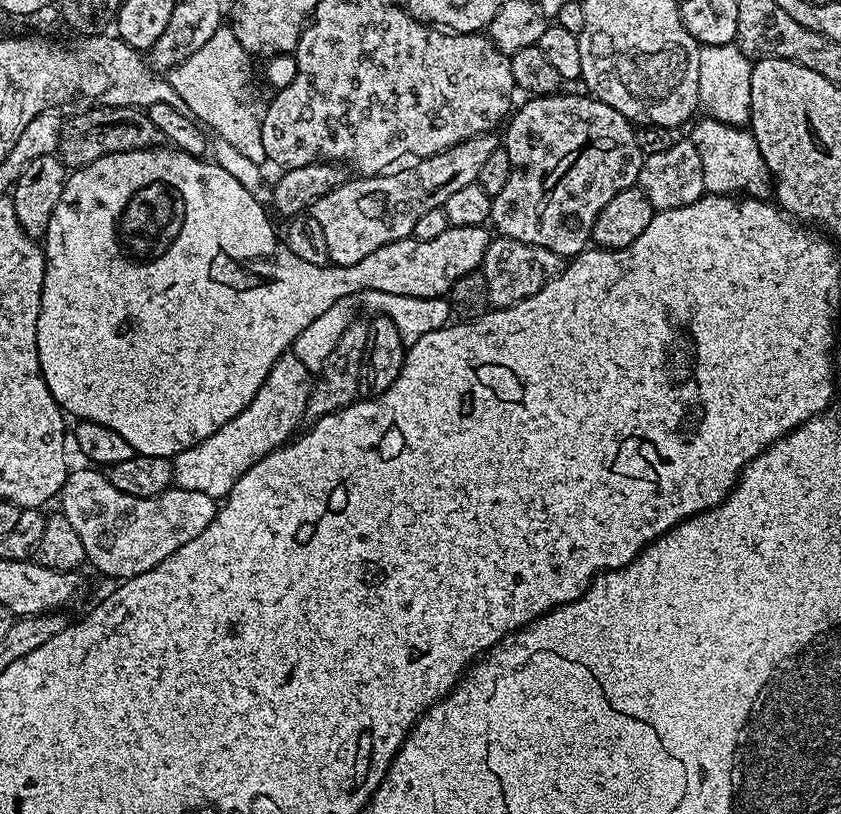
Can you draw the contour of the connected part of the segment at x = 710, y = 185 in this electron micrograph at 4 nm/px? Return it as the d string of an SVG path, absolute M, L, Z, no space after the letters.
M697 119L691 125L690 139L694 150L698 150L698 158L702 158L705 193L743 194L753 200L768 200L774 192L774 181L766 166L766 158L762 158L762 150L758 150L758 142L751 131L744 126L703 119Z

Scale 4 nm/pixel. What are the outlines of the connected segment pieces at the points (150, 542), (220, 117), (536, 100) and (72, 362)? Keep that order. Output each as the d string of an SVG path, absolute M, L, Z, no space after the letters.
M90 466L83 467L69 471L58 497L58 505L61 506L59 509L61 515L70 522L70 526L77 531L87 563L98 571L113 576L113 581L123 582L138 574L146 574L146 570L170 558L170 554L174 554L178 546L194 542L194 538L198 538L198 534L202 534L202 530L206 530L206 526L210 526L210 522L216 518L217 501L206 494L198 494L198 490L173 486L160 496L134 498L134 494L122 494L122 490L118 490L118 486L114 486L103 471Z
M223 24L201 50L186 62L169 69L166 79L182 98L185 109L201 125L224 138L235 150L254 163L267 161L261 136L262 100L254 92L250 76L251 57L238 42L232 28Z
M583 94L584 96L564 95L532 96L531 98L525 99L528 101L521 108L519 105L511 113L510 119L503 129L505 132L504 140L502 136L502 147L510 154L510 166L512 169L510 170L510 179L506 181L506 186L502 186L500 193L492 197L491 223L493 225L496 224L497 233L500 236L509 236L512 240L526 242L530 246L542 246L546 250L554 250L554 254L565 258L576 258L589 247L592 238L592 227L598 218L598 214L606 206L606 202L610 202L610 198L614 198L614 194L633 187L639 181L645 156L638 150L636 128L632 121L627 120L622 114L618 114L618 110L614 110L614 106L606 106L606 102L597 100L591 94Z
M175 146L106 154L69 175L62 190L62 198L58 198L58 206L54 206L48 233L42 238L44 285L41 290L41 313L38 314L36 323L40 369L46 378L50 394L54 394L61 409L69 417L76 416L77 421L89 420L102 426L110 426L110 430L122 434L122 438L130 442L133 453L174 458L182 450L190 450L190 446L210 438L210 434L226 426L230 418L242 414L242 410L250 406L254 394L258 394L262 382L266 382L280 355L289 351L298 334L302 334L302 330L306 330L306 326L310 326L314 318L322 318L322 314L326 314L330 306L334 306L340 300L353 298L352 296L359 297L361 293L366 292L385 292L414 298L447 294L454 282L458 282L458 278L477 271L483 265L490 239L490 233L487 232L489 229L484 226L450 226L445 232L438 234L438 238L409 238L390 242L374 250L374 254L366 254L366 258L362 258L362 262L354 266L321 266L314 262L305 262L304 259L298 258L298 254L290 251L287 243L282 242L281 237L280 240L276 237L276 232L264 212L265 205L259 204L253 194L222 166L192 156L189 152L182 152Z

